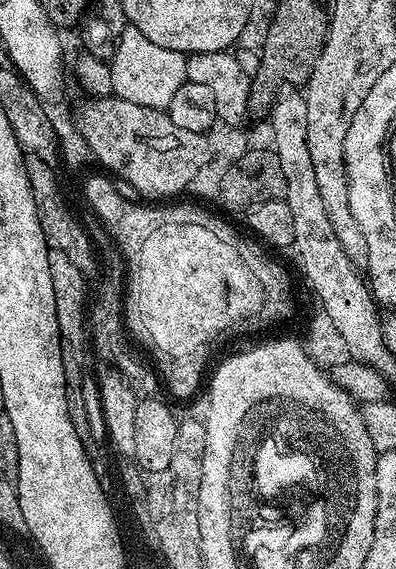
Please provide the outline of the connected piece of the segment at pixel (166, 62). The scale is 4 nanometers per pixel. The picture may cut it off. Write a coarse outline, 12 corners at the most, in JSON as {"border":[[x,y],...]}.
{"border":[[127,26],[109,59],[125,102],[165,110],[187,56]]}

